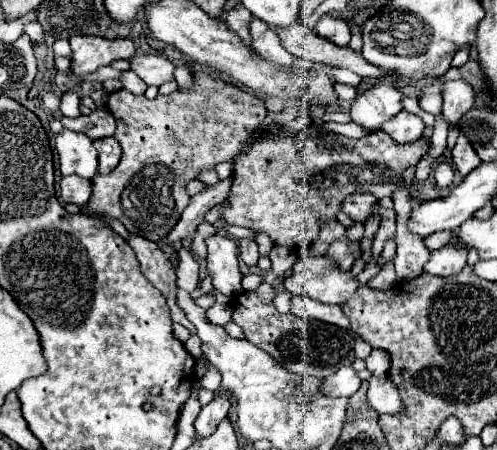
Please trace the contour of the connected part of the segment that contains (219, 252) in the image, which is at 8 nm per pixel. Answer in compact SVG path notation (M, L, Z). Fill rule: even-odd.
M212 236L206 238L206 248L208 248L208 274L212 276L212 284L218 292L222 292L224 296L238 296L242 292L242 272L238 268L238 246L234 240L226 238L226 236Z

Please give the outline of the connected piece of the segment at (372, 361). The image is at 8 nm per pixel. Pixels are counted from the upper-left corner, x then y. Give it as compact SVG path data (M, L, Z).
M372 350L372 354L364 360L366 362L366 370L370 370L374 376L384 376L390 368L390 358L386 350Z

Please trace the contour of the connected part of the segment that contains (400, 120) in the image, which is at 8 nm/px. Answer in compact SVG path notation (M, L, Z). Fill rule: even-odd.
M400 112L394 120L388 120L382 130L394 138L396 142L400 144L406 144L406 142L414 142L422 136L424 132L424 122L422 118L418 118L416 114L410 114L410 112Z

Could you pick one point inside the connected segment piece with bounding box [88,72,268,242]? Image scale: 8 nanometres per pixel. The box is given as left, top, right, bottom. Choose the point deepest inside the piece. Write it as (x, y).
(168, 141)

